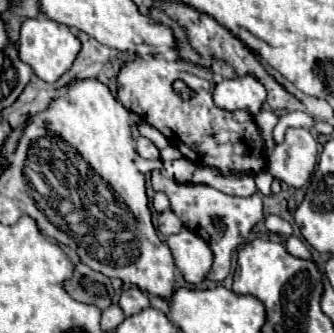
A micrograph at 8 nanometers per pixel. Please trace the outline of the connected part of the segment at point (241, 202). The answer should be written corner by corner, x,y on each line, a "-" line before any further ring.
158,170
152,172
152,186
154,190
160,190
170,198
170,206
178,214
178,218
184,222
184,226
196,232
200,238
204,238
210,244
214,252
214,264
206,278
214,282
222,282
230,272
232,254
250,234
254,224
264,218
260,196
254,194
248,198
236,198
202,184
178,184
174,180
166,180

